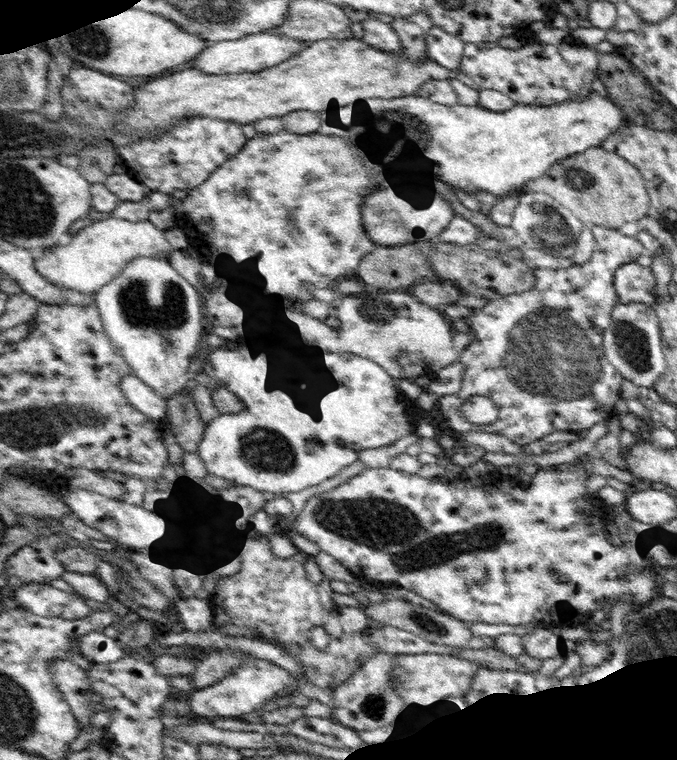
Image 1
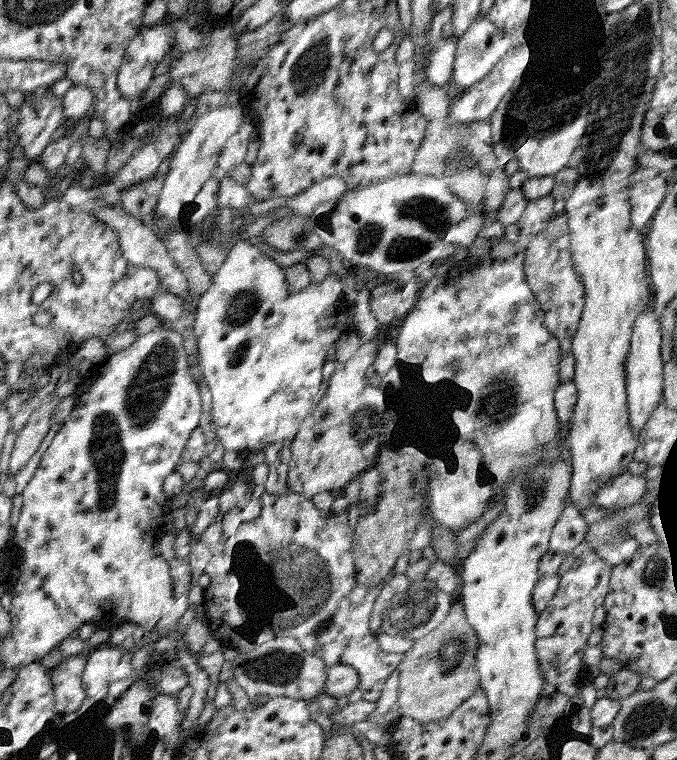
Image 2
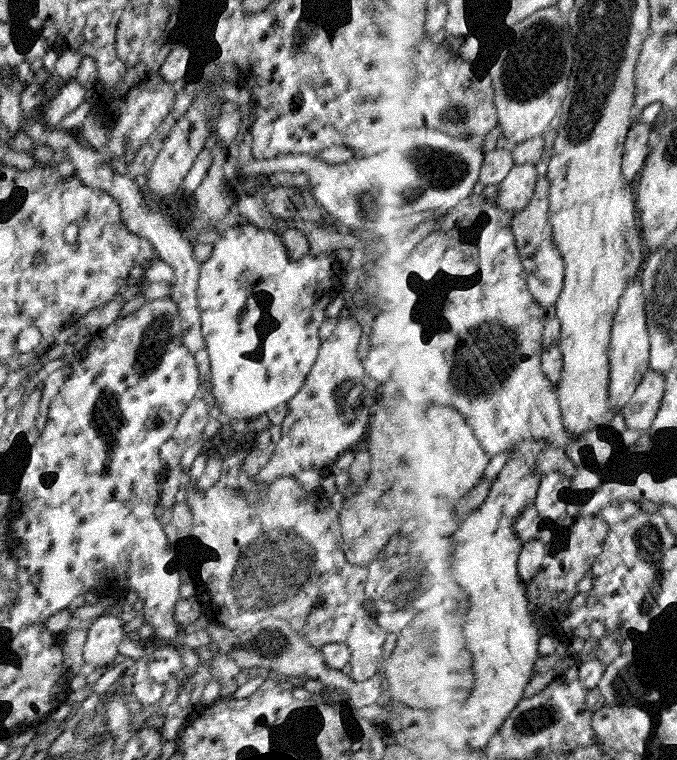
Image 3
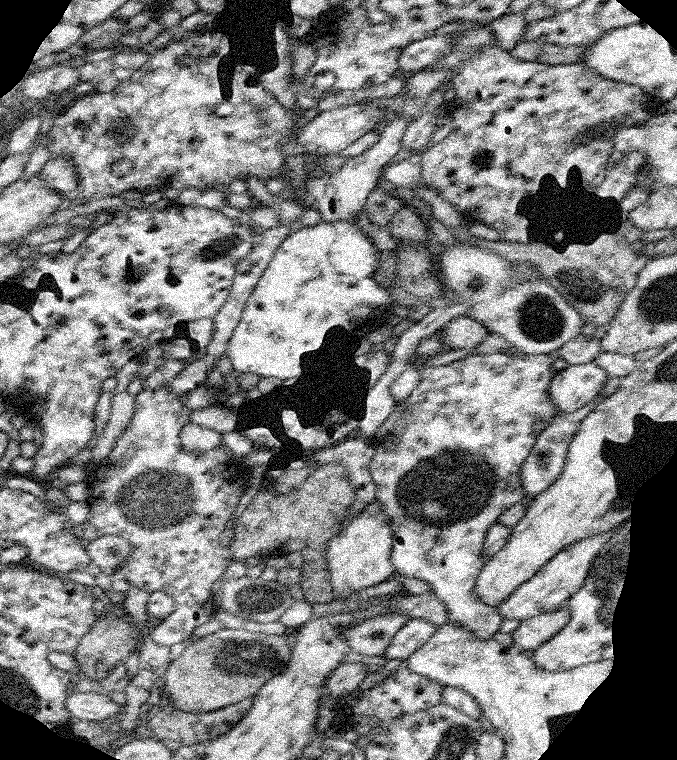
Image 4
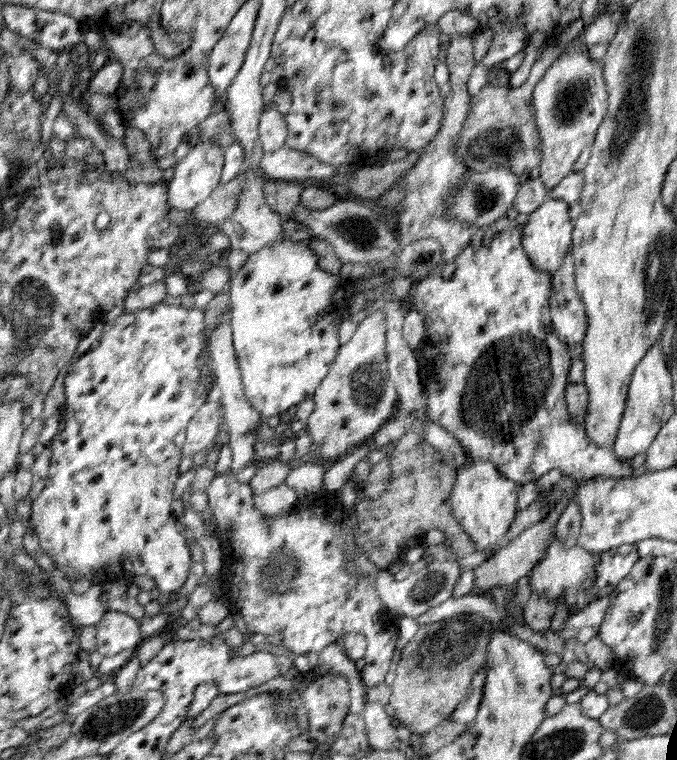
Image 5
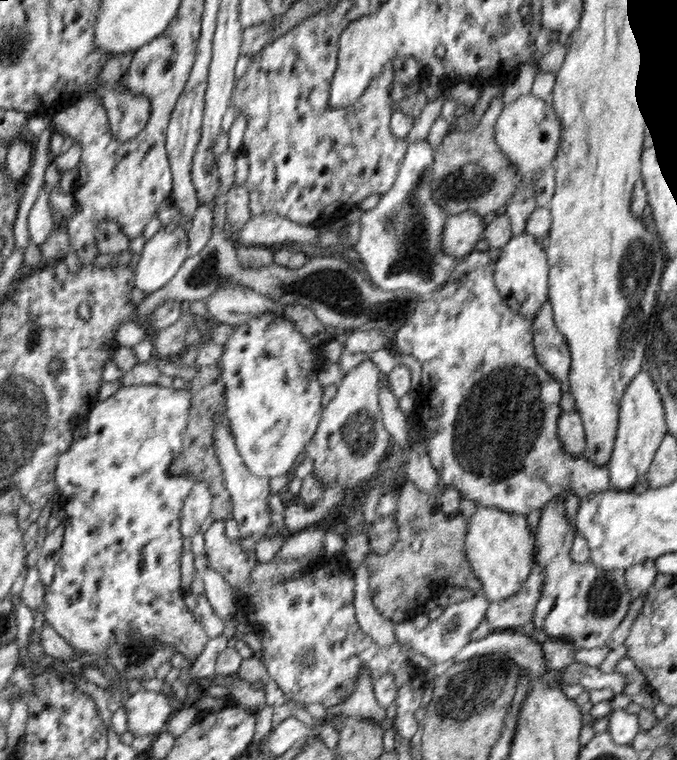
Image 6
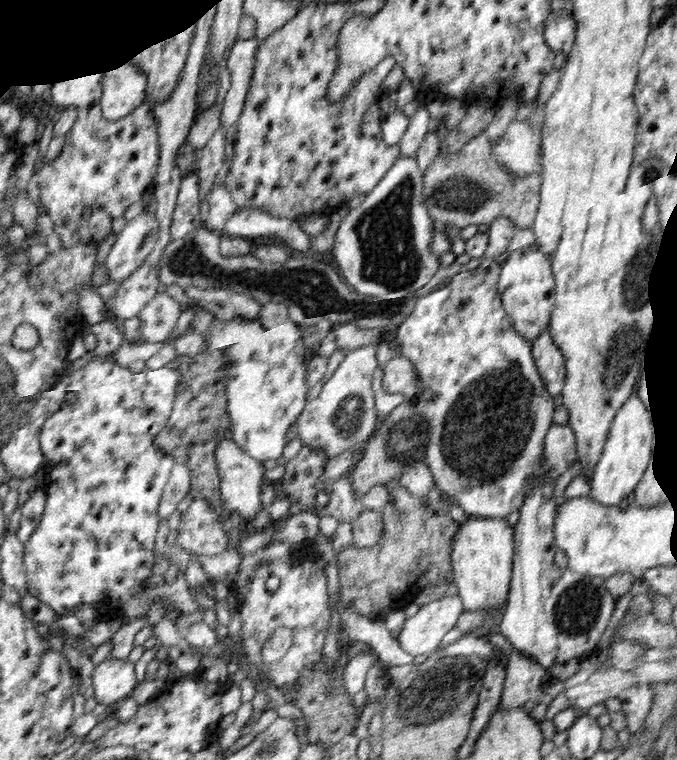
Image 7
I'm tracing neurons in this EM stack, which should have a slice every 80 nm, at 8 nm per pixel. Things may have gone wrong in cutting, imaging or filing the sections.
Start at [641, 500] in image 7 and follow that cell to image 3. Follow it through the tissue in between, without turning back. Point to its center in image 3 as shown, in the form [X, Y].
[641, 413]

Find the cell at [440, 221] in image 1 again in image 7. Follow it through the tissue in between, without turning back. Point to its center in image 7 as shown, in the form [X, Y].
[484, 552]

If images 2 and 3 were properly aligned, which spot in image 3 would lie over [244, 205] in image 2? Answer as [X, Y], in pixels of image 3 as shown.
[241, 171]

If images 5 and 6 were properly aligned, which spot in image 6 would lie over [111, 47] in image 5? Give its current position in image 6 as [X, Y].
[64, 136]

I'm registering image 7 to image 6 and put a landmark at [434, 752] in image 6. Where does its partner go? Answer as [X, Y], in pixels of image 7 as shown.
[394, 748]

